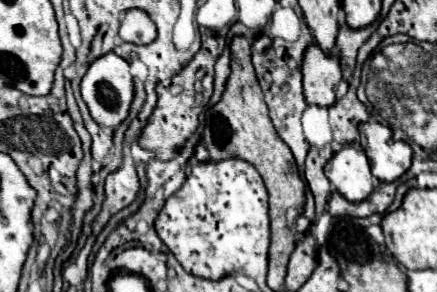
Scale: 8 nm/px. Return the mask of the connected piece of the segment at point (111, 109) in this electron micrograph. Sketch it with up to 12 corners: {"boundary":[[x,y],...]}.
{"boundary":[[92,61],[80,91],[98,125],[118,127],[134,97],[128,61]]}

